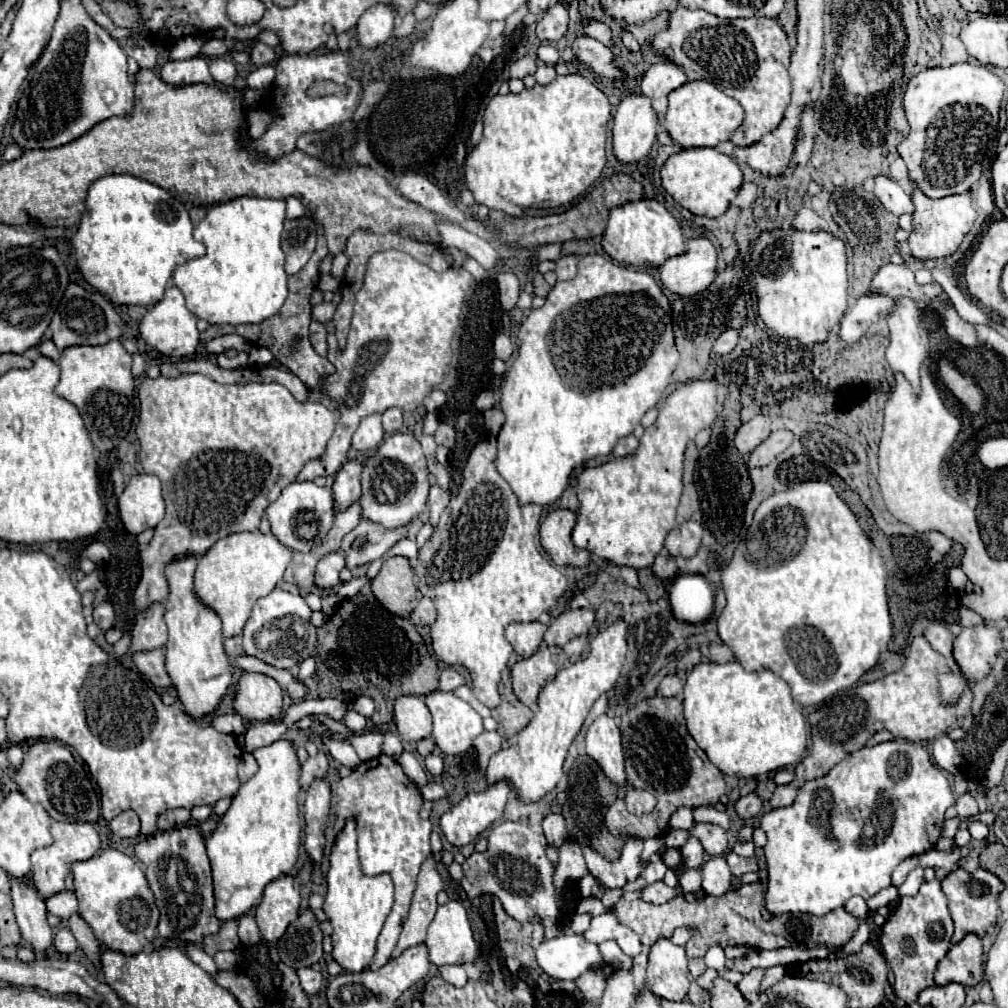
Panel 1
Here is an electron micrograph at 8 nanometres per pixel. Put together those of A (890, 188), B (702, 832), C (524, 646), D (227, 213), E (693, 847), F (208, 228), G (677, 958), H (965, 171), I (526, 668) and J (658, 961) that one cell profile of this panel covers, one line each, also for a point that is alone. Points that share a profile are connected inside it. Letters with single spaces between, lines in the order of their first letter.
A
B
C
D F
E
G J
H
I

